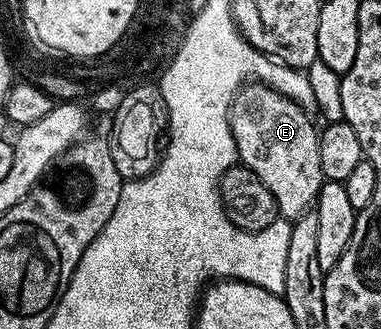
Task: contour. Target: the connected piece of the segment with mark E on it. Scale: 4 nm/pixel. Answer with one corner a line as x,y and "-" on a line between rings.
250,81
239,87
237,95
230,103
230,128
236,141
236,149
241,166
252,169
264,185
268,185
268,193
276,197
276,205
281,218
295,221
317,204
318,194
323,185
320,169
320,153
318,152
319,128
309,119
307,108
295,103
291,96
283,93
273,85
265,87
262,83

